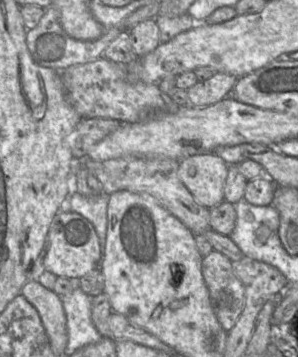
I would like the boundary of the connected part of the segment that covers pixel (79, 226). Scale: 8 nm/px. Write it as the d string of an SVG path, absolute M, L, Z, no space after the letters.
M59 211L54 217L47 236L47 251L43 260L45 270L57 277L78 281L99 268L101 260L100 241L93 224L76 212Z

